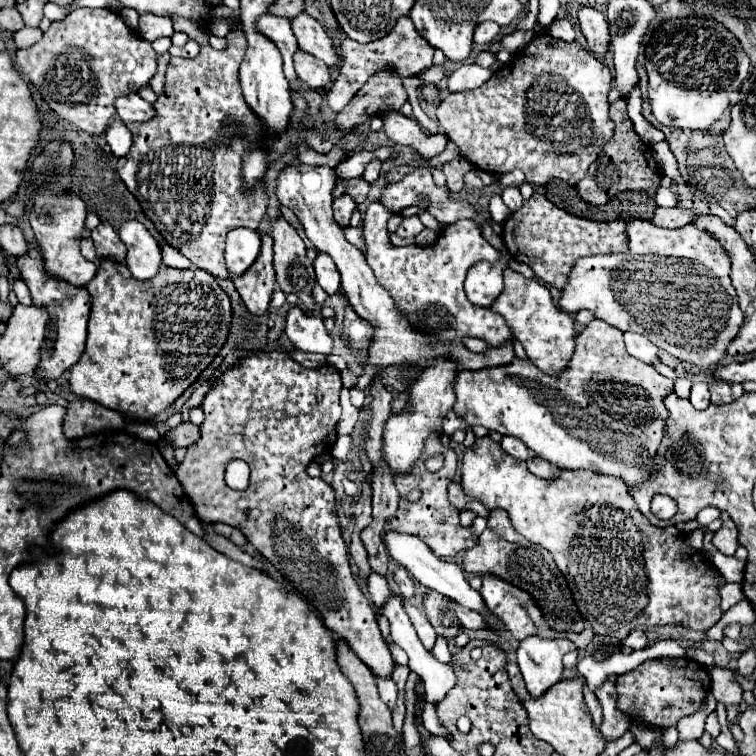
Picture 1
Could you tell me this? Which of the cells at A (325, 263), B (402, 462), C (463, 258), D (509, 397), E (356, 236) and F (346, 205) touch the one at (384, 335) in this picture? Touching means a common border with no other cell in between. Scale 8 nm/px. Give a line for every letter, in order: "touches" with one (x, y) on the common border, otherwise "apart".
A: touches (336, 268)
B: touches (451, 360)
C: touches (401, 309)
D: touches (487, 367)
E: touches (352, 243)
F: touches (333, 215)

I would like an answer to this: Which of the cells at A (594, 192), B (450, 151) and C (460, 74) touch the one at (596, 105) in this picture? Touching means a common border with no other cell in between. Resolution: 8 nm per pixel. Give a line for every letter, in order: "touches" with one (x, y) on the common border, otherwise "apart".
A: touches (602, 146)
B: touches (456, 145)
C: touches (472, 88)

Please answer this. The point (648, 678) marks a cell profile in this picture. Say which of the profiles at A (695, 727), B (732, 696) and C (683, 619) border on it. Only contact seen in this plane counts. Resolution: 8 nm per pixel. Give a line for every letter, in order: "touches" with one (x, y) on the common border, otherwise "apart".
A: touches (695, 711)
B: touches (710, 681)
C: apart

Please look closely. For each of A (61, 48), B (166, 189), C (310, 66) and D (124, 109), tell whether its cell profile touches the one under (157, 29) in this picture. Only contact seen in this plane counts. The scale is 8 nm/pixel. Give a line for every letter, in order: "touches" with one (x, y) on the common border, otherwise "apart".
A: touches (142, 38)
B: touches (171, 22)
C: apart
D: apart

